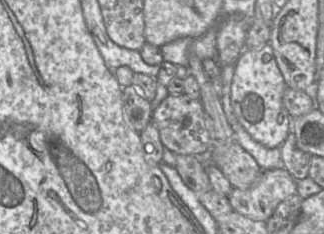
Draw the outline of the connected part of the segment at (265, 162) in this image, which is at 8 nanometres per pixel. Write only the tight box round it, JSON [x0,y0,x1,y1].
[233,113,284,170]

